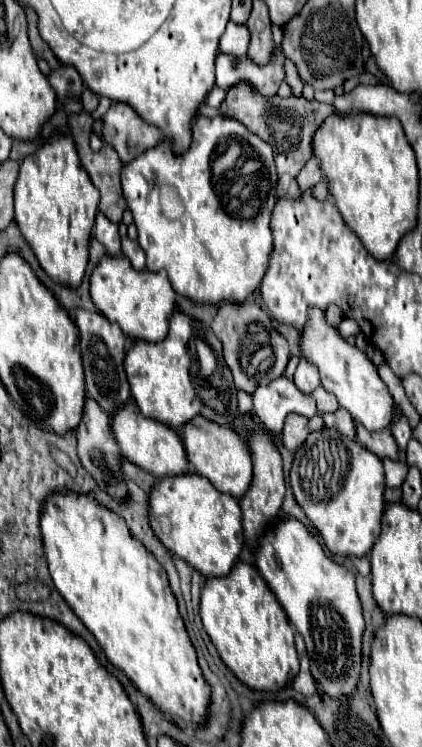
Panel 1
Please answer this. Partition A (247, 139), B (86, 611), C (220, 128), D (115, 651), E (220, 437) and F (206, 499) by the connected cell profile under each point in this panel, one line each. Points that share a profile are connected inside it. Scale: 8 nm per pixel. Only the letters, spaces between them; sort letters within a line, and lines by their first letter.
A C
B D
E
F

